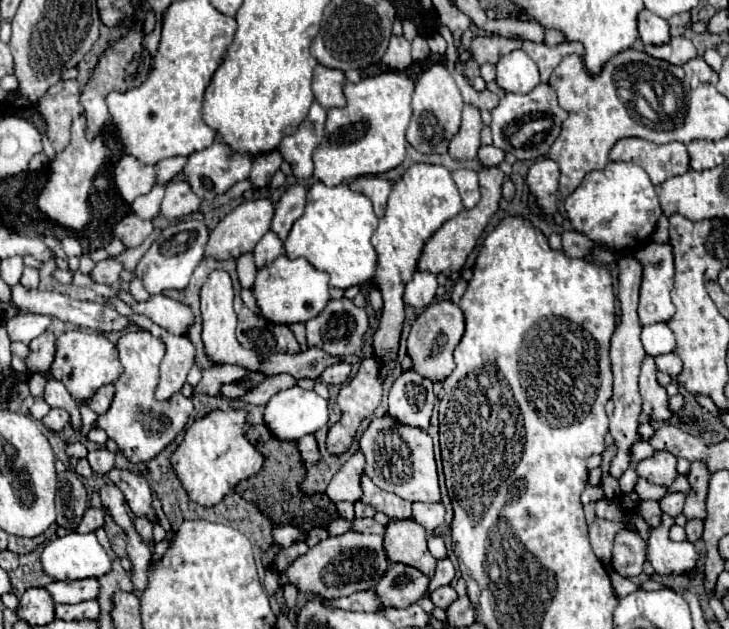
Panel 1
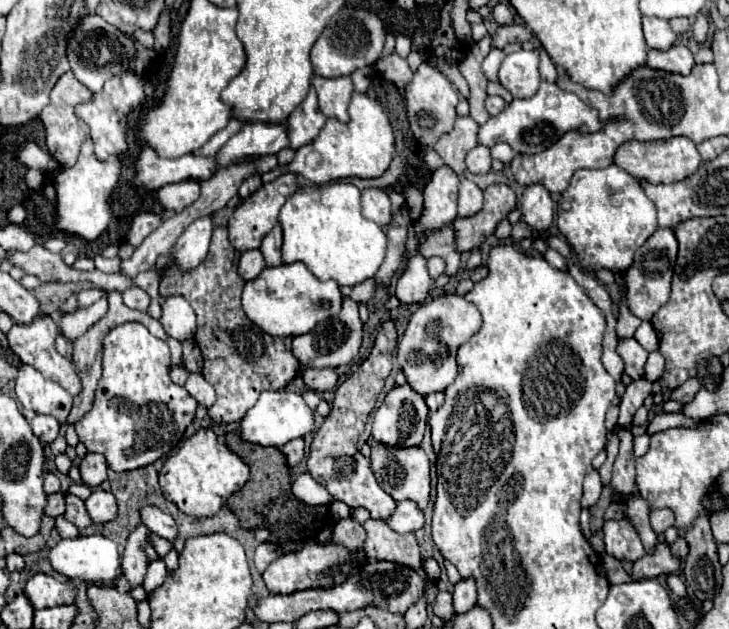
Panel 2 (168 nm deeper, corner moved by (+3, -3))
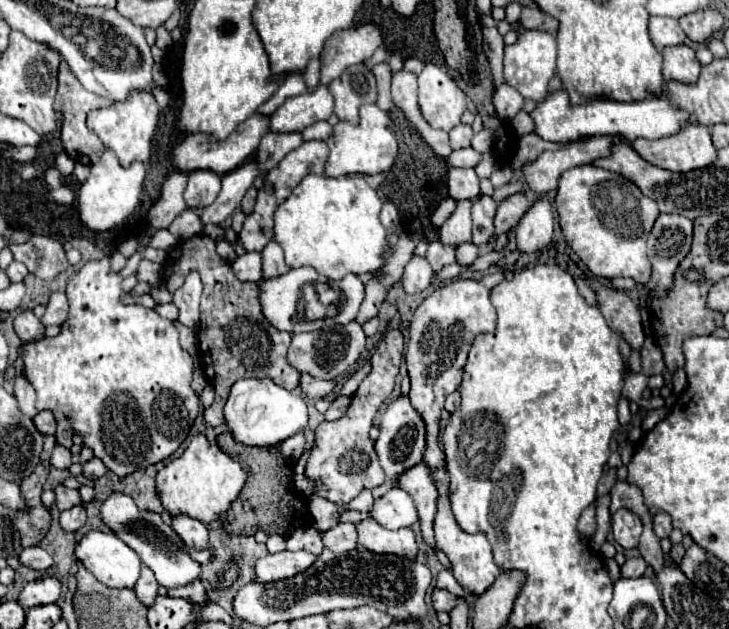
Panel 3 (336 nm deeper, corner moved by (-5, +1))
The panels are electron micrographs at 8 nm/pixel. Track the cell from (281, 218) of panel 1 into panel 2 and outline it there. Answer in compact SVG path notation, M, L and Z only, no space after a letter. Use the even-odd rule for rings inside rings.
M276 224L276 226L266 234L266 238L262 240L262 246L260 246L260 252L264 254L264 260L266 260L268 266L278 266L278 264L282 264L280 248L282 248L282 226Z

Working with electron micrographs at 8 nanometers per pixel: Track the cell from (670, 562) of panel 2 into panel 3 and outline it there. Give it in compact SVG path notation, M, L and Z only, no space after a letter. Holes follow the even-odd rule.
M628 558L620 568L624 578L638 578L644 574L644 570L646 570L646 562L642 558Z

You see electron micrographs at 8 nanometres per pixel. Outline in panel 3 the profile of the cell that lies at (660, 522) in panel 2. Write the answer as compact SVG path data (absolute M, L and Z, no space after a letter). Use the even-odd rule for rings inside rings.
M660 512L652 518L652 526L654 526L654 532L658 538L668 538L670 532L672 532L672 520L666 512Z

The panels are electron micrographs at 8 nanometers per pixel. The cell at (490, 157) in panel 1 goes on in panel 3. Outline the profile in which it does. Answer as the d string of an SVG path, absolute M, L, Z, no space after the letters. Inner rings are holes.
M462 148L462 150L454 150L448 156L448 164L456 166L456 168L474 168L480 162L480 154L474 148Z

